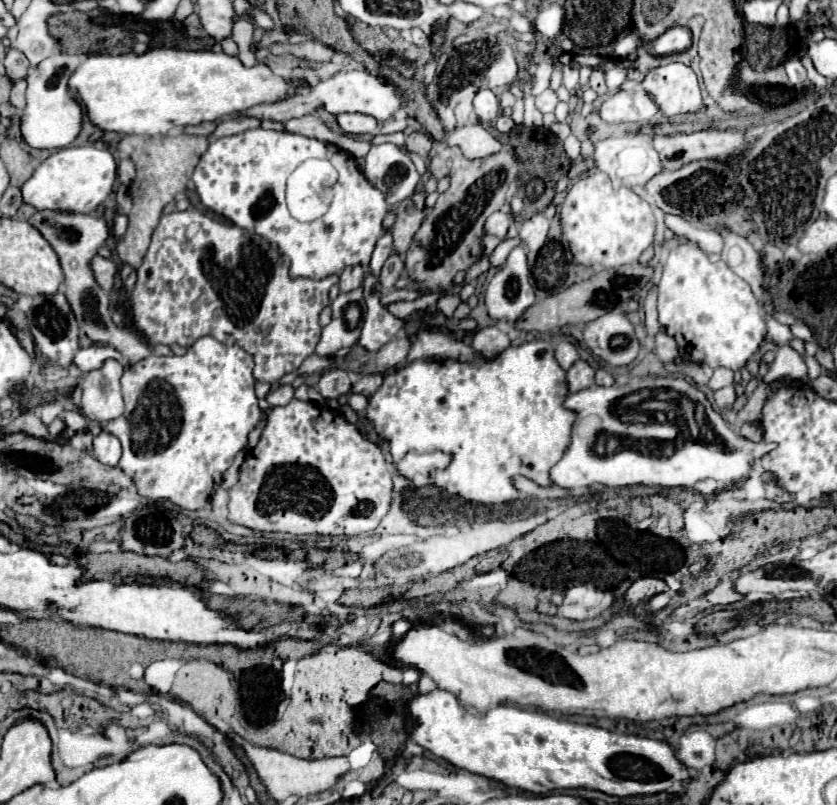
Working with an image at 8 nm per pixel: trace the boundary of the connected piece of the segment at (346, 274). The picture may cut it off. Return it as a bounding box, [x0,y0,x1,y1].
[339,265,365,291]

